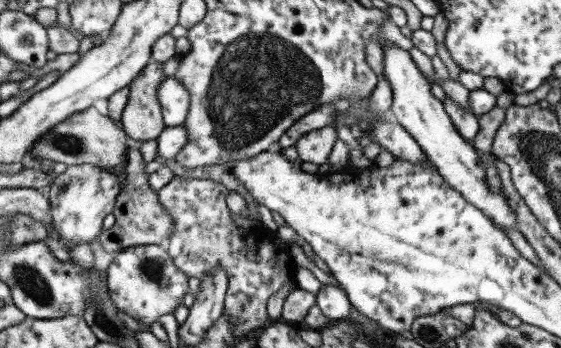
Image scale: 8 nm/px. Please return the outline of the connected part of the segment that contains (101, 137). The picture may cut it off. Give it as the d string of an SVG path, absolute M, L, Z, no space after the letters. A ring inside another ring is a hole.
M89 106L79 113L69 115L67 119L49 129L45 135L37 137L27 155L33 159L43 158L65 165L89 164L99 167L101 171L113 171L121 189L127 181L124 172L125 153L128 149L125 144L127 136L118 122L111 120L109 116L99 114L93 106Z

